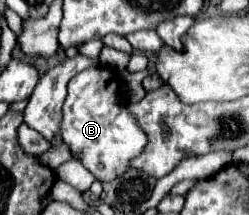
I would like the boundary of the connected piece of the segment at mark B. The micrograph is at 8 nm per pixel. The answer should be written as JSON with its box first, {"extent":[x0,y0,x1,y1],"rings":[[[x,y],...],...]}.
{"extent":[63,66,147,182],"rings":[[[105,66],[87,68],[71,78],[69,94],[63,106],[63,140],[71,146],[73,158],[79,158],[83,166],[101,182],[109,182],[127,172],[129,160],[147,144],[145,132],[125,108],[125,98],[119,94],[119,84],[123,84],[121,74]]]}

